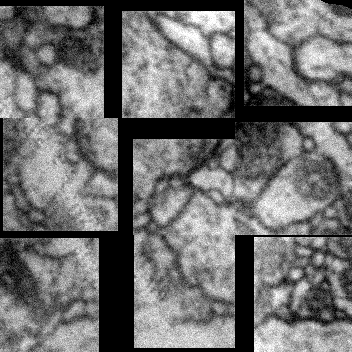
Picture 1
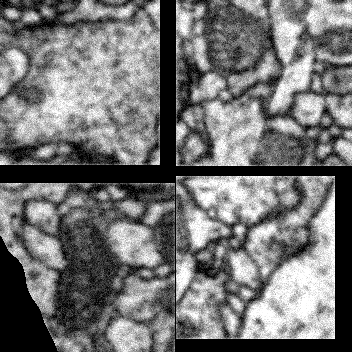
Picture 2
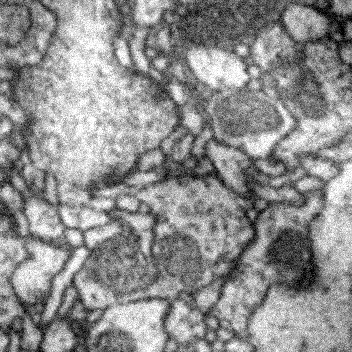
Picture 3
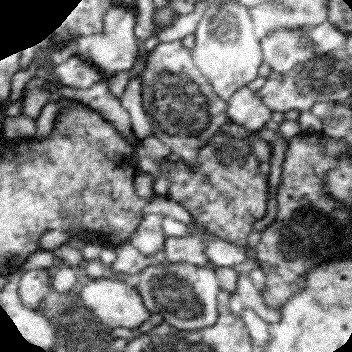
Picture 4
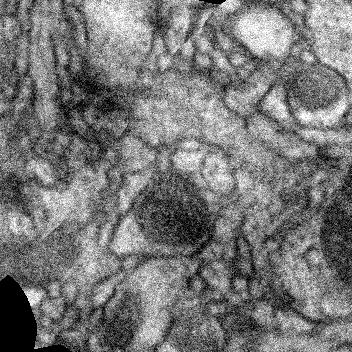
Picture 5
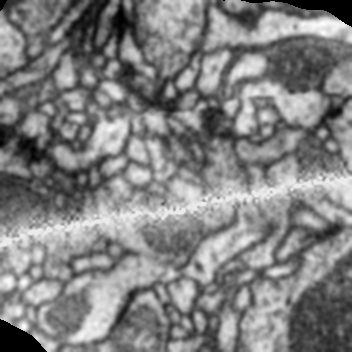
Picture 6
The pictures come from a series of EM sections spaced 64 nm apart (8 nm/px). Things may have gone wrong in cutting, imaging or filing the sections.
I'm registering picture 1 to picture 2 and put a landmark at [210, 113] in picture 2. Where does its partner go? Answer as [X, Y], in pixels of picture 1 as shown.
[193, 198]

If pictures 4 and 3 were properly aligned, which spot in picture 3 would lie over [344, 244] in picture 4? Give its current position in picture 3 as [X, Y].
[324, 274]

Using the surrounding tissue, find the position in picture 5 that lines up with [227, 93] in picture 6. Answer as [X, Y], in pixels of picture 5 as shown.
[219, 35]

